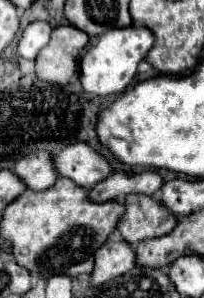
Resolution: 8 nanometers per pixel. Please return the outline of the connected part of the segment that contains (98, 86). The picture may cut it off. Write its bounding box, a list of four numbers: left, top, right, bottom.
[80,25,154,95]

